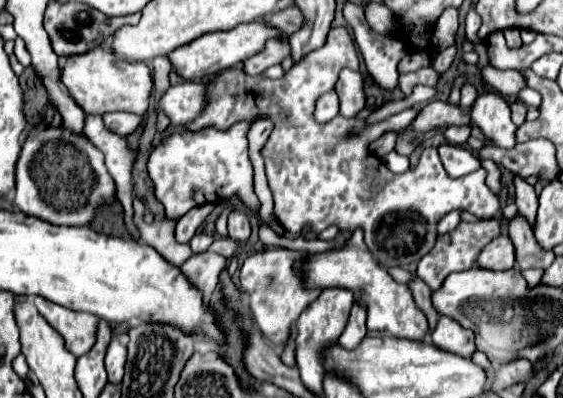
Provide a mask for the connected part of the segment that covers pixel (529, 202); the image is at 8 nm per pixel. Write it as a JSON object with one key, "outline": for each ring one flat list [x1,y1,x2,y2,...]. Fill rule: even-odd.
{"outline":[[515,175,513,183,515,183,515,195,517,195,517,199,515,199,517,209,519,209,519,213,525,215,527,221,533,225,533,223,535,223,535,213,537,213,537,193,535,193,535,189,533,189,523,177,519,177,519,175]]}

